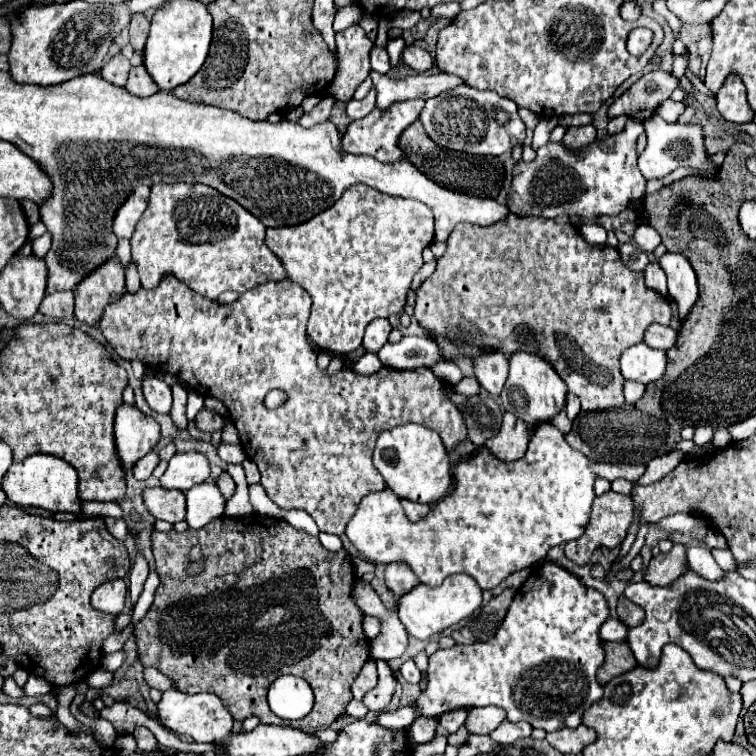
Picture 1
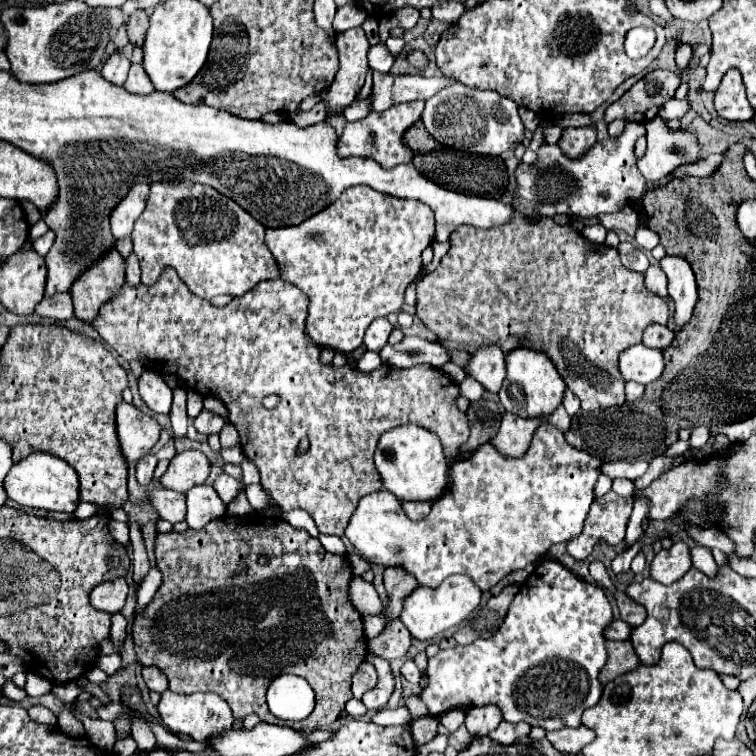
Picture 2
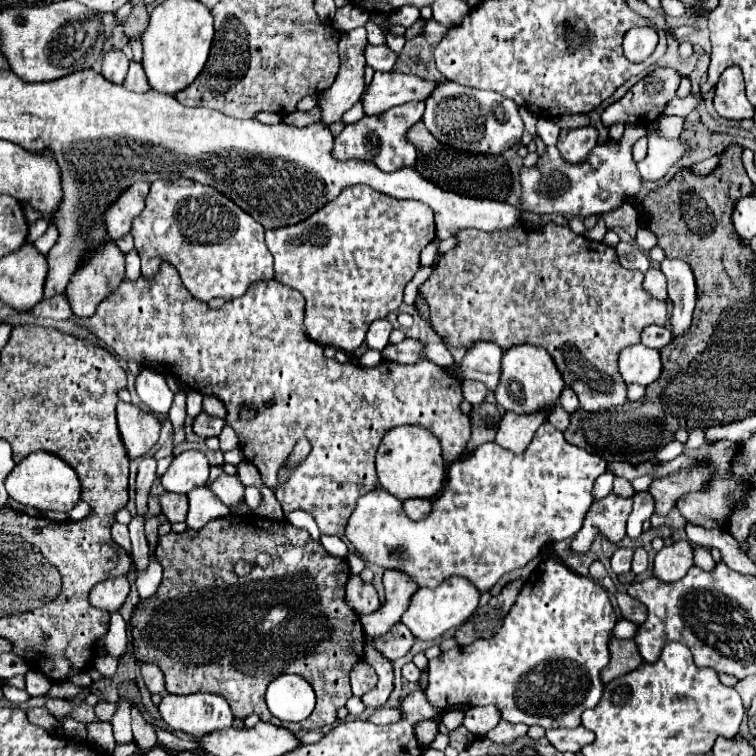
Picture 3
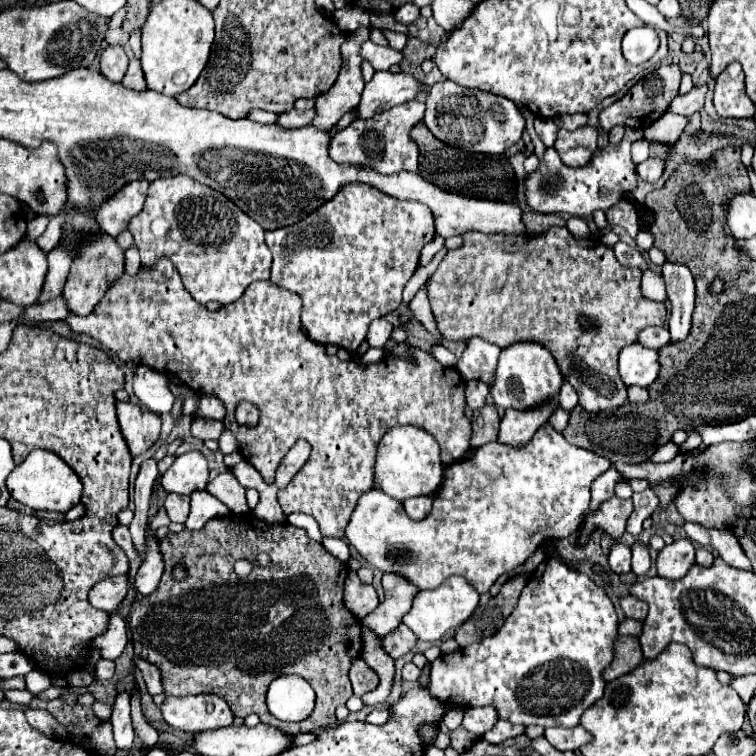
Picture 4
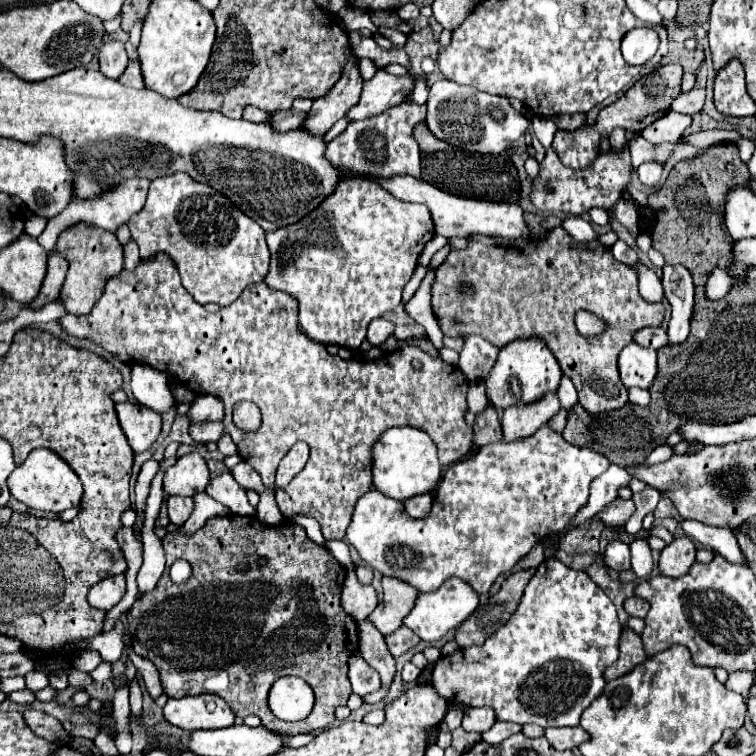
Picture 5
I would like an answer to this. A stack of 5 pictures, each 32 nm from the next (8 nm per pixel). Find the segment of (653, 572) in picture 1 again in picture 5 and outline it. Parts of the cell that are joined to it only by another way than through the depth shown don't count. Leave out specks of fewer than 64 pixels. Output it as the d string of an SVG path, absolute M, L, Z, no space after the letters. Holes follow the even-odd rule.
M686 536L674 538L660 554L658 568L662 574L678 578L684 576L696 560L696 544Z

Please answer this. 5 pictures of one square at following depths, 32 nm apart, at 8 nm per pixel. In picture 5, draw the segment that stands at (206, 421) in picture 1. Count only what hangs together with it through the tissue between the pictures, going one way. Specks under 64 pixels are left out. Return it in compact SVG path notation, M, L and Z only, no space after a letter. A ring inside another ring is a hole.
M200 422L190 426L190 436L198 444L208 444L208 442L218 442L220 436L224 434L222 422Z

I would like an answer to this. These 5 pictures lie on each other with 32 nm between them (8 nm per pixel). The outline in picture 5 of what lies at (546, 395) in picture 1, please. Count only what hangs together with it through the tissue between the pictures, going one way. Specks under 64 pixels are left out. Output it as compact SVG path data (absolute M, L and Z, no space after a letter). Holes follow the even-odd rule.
M536 336L536 338L520 338L506 344L498 354L492 372L486 376L484 386L492 406L508 408L508 406L524 406L538 400L546 392L556 392L560 378L562 372L558 360L552 356L550 348L544 346L544 342Z

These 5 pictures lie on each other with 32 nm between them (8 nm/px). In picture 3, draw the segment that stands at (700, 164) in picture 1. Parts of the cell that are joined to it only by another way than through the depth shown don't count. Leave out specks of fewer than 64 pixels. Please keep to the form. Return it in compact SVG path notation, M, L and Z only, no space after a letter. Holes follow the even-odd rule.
M656 134L648 136L648 156L638 162L638 170L642 180L660 180L666 170L682 156L684 148L680 146L680 140L664 140Z

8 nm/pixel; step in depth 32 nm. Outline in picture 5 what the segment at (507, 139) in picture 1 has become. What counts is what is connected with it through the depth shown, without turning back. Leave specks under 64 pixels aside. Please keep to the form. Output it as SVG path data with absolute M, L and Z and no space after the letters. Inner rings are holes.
M440 80L432 84L426 106L426 124L430 132L434 132L436 138L468 152L500 154L508 146L512 146L520 136L524 136L530 126L528 118L516 112L506 102L506 98L492 96L488 92L478 92L476 88L466 88L452 80Z

